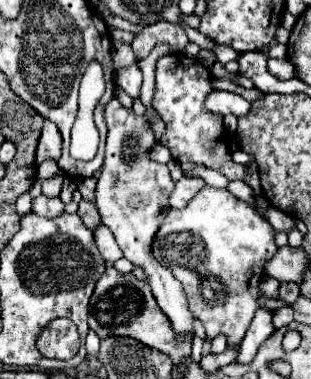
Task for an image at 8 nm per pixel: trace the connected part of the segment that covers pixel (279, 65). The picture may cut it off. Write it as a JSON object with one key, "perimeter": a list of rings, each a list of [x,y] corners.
{"perimeter":[[[267,59],[267,67],[269,73],[277,79],[291,79],[293,77],[293,63],[289,63],[289,59]]]}

